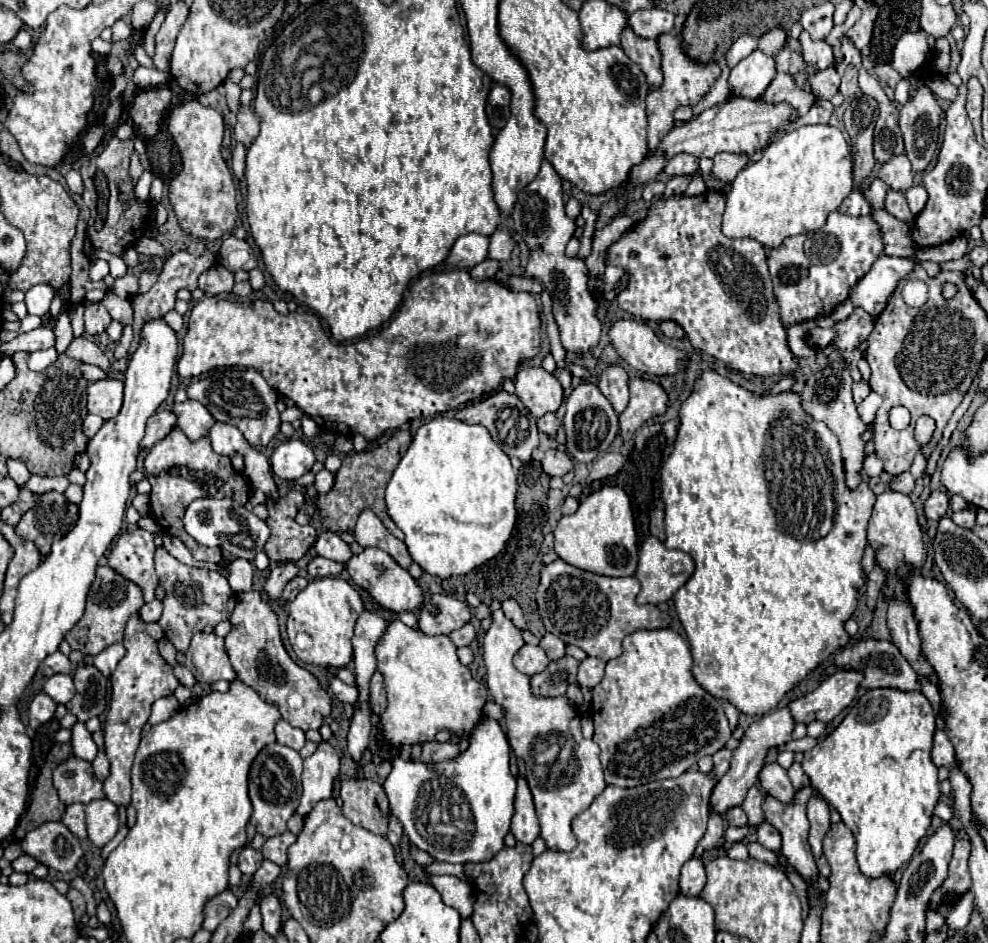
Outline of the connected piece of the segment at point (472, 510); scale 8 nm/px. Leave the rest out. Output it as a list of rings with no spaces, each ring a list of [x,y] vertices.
[[[434,416],[422,424],[398,462],[388,486],[390,518],[406,534],[414,562],[438,578],[468,574],[492,560],[516,524],[516,472],[482,424]]]

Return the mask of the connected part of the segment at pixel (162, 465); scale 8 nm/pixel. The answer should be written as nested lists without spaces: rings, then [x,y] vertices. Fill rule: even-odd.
[[[174,426],[168,436],[164,436],[160,442],[156,442],[150,448],[150,452],[146,454],[144,466],[146,466],[146,478],[152,484],[150,500],[152,500],[152,508],[154,508],[152,518],[156,520],[156,524],[166,534],[180,538],[184,542],[184,546],[190,550],[190,554],[194,556],[194,560],[220,562],[222,556],[220,556],[218,548],[200,546],[194,538],[190,538],[190,534],[186,534],[186,530],[182,528],[182,516],[184,516],[186,508],[190,506],[190,502],[194,502],[196,498],[204,498],[204,496],[234,498],[236,502],[246,504],[248,492],[250,492],[248,480],[232,468],[232,462],[228,456],[220,456],[212,450],[208,438],[190,442],[178,426]]]

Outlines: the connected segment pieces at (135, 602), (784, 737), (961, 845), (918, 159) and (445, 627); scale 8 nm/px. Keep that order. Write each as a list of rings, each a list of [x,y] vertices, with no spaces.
[[[98,566],[96,580],[94,580],[94,584],[88,592],[88,602],[86,602],[84,616],[76,622],[76,626],[70,632],[66,632],[64,640],[70,644],[72,650],[80,650],[82,654],[96,656],[98,652],[102,652],[110,644],[122,640],[124,626],[126,626],[128,618],[132,614],[136,614],[142,604],[144,604],[142,588],[138,584],[130,582],[128,578],[118,574],[110,566]]]
[[[786,706],[774,710],[774,712],[768,712],[764,714],[758,722],[754,722],[744,738],[740,740],[740,746],[734,750],[734,756],[732,756],[732,764],[728,768],[728,772],[716,782],[716,788],[714,788],[714,794],[712,794],[712,808],[718,812],[718,814],[724,814],[730,806],[736,806],[736,804],[742,804],[744,796],[746,796],[746,790],[756,784],[758,780],[758,770],[764,766],[764,756],[770,748],[774,746],[780,746],[784,742],[790,740],[790,734],[794,730],[794,720],[790,718],[790,710],[786,710]]]
[[[962,839],[955,842],[950,860],[950,874],[930,896],[930,908],[938,908],[940,904],[954,904],[956,898],[964,896],[970,890],[972,886],[968,868],[970,852],[969,840]]]
[[[920,86],[900,110],[900,130],[914,172],[922,172],[936,156],[940,114],[942,108],[928,86]]]
[[[434,594],[420,608],[418,628],[424,634],[450,634],[456,628],[462,628],[470,620],[470,608],[466,602],[460,602],[448,594]]]

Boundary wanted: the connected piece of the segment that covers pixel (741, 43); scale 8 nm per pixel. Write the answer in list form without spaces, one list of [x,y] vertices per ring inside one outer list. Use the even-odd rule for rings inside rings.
[[[748,34],[740,36],[726,52],[726,66],[734,68],[742,58],[746,58],[750,54],[750,50],[756,50],[756,46],[758,46],[758,40],[754,36],[748,36]]]

